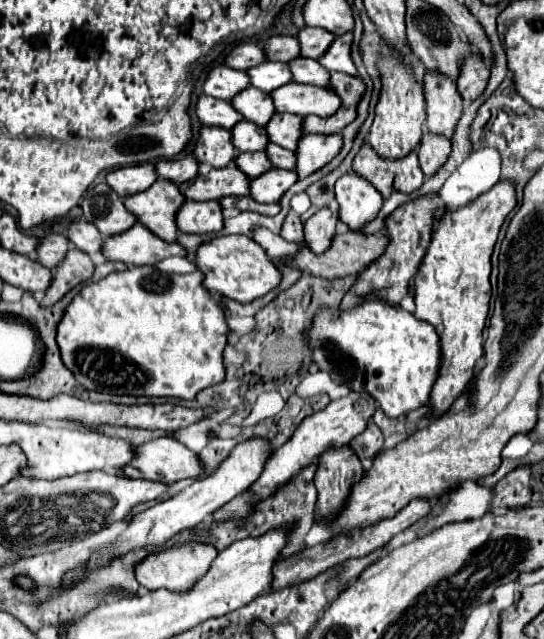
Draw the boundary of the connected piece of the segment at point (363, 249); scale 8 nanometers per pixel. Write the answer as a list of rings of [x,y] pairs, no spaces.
[[[343,232],[335,236],[335,242],[331,244],[331,250],[327,250],[327,254],[321,256],[313,256],[309,252],[307,246],[303,246],[299,250],[299,254],[295,258],[291,258],[291,266],[299,268],[299,270],[309,270],[311,274],[319,276],[319,278],[343,278],[349,274],[361,274],[361,270],[365,270],[365,266],[369,266],[371,262],[375,262],[387,248],[389,238],[387,236],[377,236],[377,234],[351,234],[351,232]]]

